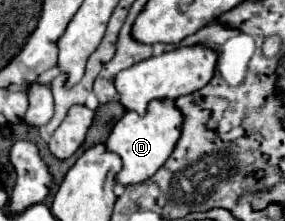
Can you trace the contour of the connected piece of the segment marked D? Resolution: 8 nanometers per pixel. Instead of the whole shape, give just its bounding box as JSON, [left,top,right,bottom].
[106,100,184,184]

